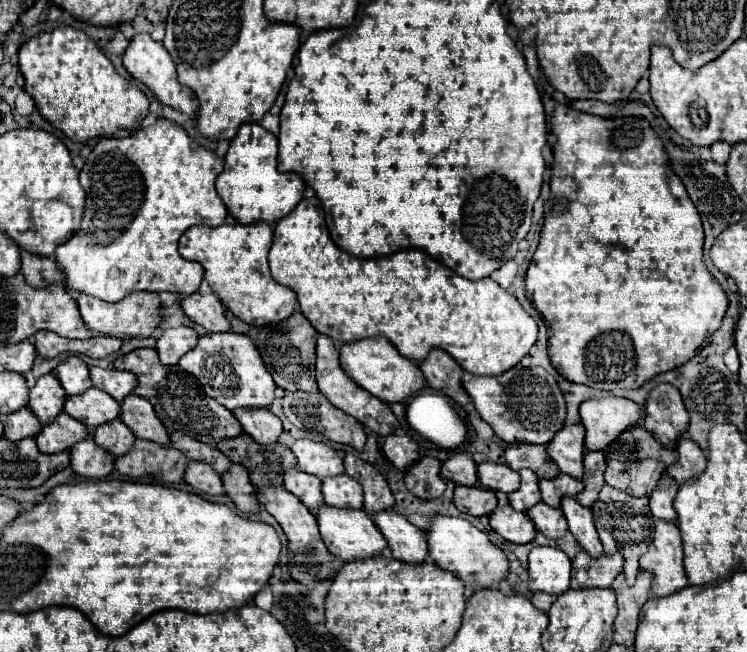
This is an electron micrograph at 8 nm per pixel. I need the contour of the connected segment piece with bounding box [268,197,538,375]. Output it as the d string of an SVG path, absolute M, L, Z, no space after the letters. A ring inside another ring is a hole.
M318 197L302 199L290 215L276 223L268 263L274 281L290 287L296 293L300 309L314 329L328 335L336 343L352 343L366 337L386 337L406 359L412 361L424 361L428 351L438 347L452 355L462 369L472 375L500 375L518 365L536 343L536 321L522 309L514 295L510 295L490 277L480 281L464 279L420 249L404 249L374 259L358 259L338 249L328 235Z

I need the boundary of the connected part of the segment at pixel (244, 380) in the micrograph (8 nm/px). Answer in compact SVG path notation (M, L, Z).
M232 331L204 335L198 345L180 359L178 365L192 373L204 387L206 395L214 397L228 411L236 411L236 407L270 407L274 401L274 379L270 377L266 365L262 365L258 349L246 335Z

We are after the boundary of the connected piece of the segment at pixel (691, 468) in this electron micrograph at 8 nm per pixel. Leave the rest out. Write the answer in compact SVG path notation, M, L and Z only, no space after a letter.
M682 437L678 441L676 451L678 451L678 463L670 465L666 473L670 477L674 477L680 485L684 481L704 473L704 469L706 469L706 455L690 437Z

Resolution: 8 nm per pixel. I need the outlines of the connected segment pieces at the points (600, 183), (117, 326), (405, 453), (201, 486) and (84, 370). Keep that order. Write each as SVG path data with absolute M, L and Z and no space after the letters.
M556 105L554 117L552 117L552 131L558 137L554 145L554 175L549 183L552 198L545 202L540 245L526 271L526 297L540 311L546 325L552 329L548 337L548 355L550 355L550 363L554 365L554 369L558 369L558 373L562 373L562 377L574 383L590 385L600 391L638 389L642 387L642 383L650 381L658 373L684 365L686 361L690 361L690 357L694 357L706 345L706 341L722 323L722 317L728 307L728 297L722 291L722 287L712 279L712 275L708 273L702 261L704 231L702 231L700 215L694 203L688 199L688 193L682 181L678 181L678 175L670 171L666 153L662 149L662 141L648 127L648 123L642 123L638 119L608 121L602 117L574 111L568 105Z
M146 291L130 293L126 299L122 299L118 303L98 301L96 297L78 293L76 301L78 301L84 323L94 333L100 333L100 335L110 335L110 337L118 337L118 339L130 335L130 337L142 339L142 337L152 337L154 335L152 331L162 323L162 301L160 301L158 293L146 293Z
M388 435L382 441L384 455L394 463L396 469L406 471L414 461L420 459L418 445L408 435Z
M190 461L188 469L186 469L186 475L184 475L184 481L200 493L224 495L222 477L218 473L214 473L214 469L210 469L210 465L206 465L206 463Z
M76 355L66 357L64 363L60 363L56 367L54 373L60 379L60 383L68 395L82 395L84 391L88 391L92 387L88 365Z

